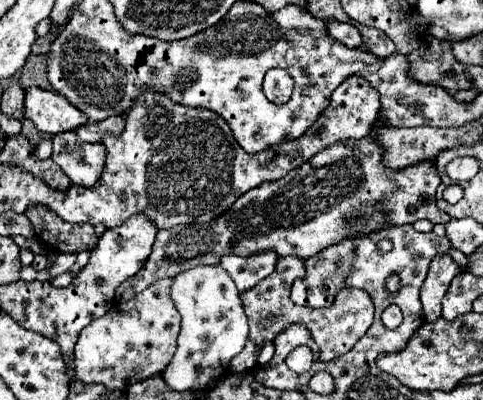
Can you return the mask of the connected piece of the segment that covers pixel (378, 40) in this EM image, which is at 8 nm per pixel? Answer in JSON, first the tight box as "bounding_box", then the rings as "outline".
{"bounding_box":[355,23,395,59],"outline":[[[355,23],[355,27],[359,29],[367,51],[371,51],[373,55],[379,55],[379,59],[395,53],[395,45],[391,43],[391,39],[387,39],[387,35],[383,35],[383,31],[375,31],[375,29],[363,27],[359,23]]]}

